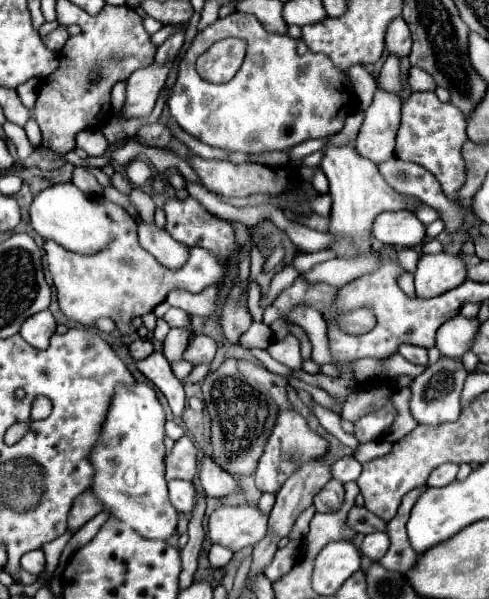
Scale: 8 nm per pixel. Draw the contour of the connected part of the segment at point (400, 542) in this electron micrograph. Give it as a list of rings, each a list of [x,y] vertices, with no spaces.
[[[418,487],[418,489],[412,489],[410,493],[404,495],[402,499],[402,505],[396,513],[396,517],[392,521],[388,521],[388,537],[390,537],[390,549],[388,553],[384,555],[384,559],[380,563],[384,563],[384,567],[392,569],[392,571],[404,571],[408,573],[416,561],[418,561],[418,555],[414,553],[414,549],[410,547],[410,541],[406,537],[406,521],[410,517],[410,511],[416,503],[416,499],[426,491],[428,487]]]

